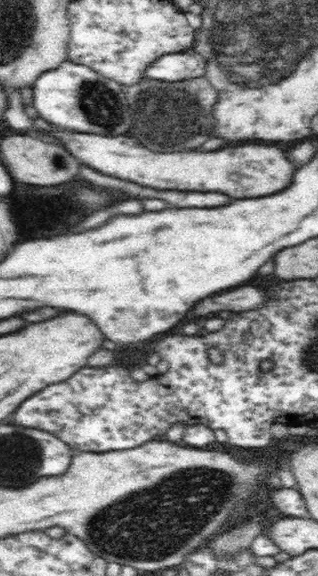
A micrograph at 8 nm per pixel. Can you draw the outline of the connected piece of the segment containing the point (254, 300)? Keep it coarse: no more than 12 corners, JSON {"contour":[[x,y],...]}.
{"contour":[[239,286],[202,299],[192,308],[198,317],[216,312],[253,310],[264,291]]}

